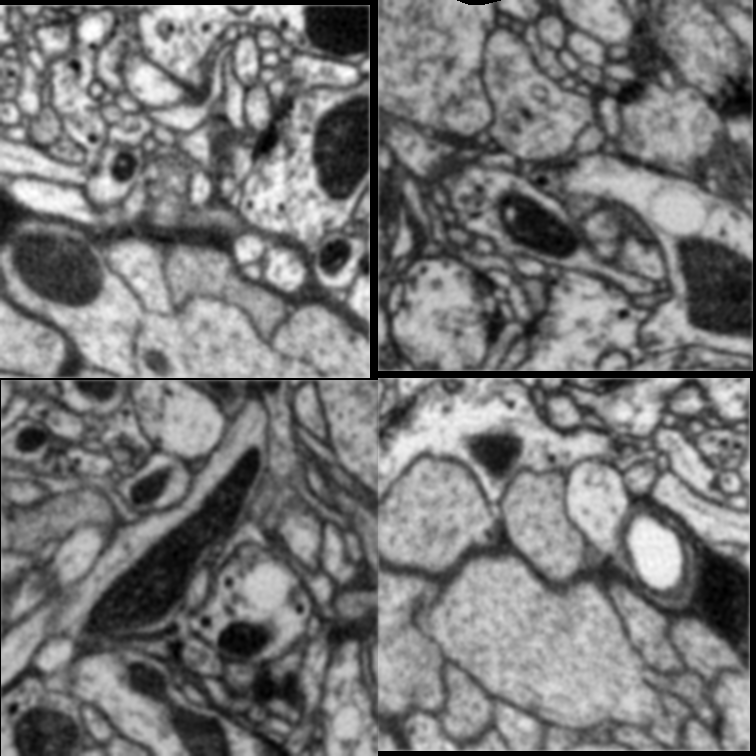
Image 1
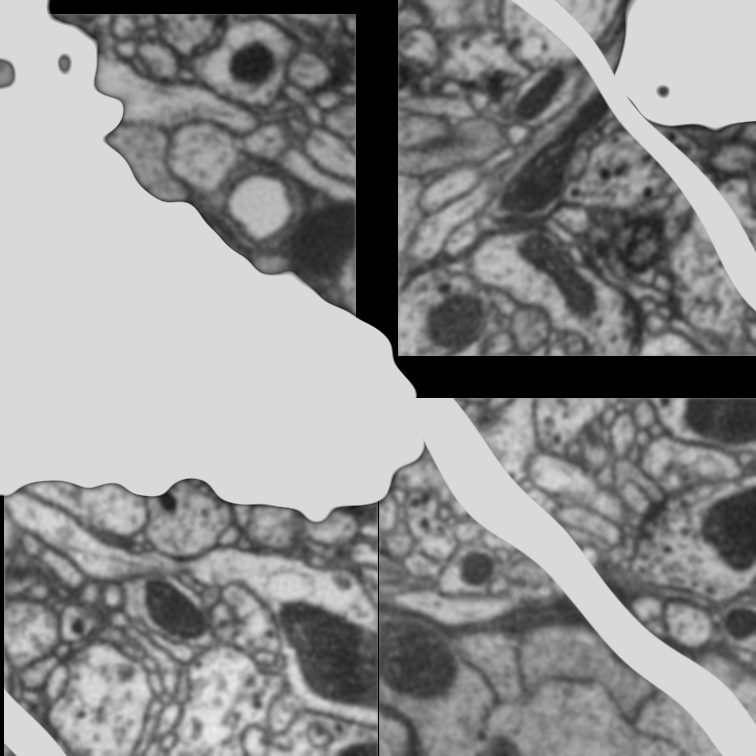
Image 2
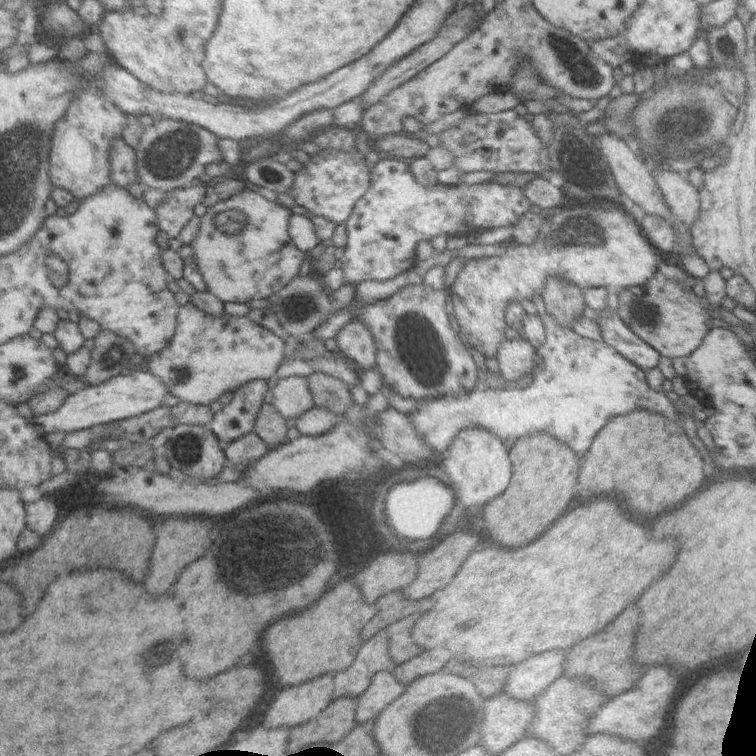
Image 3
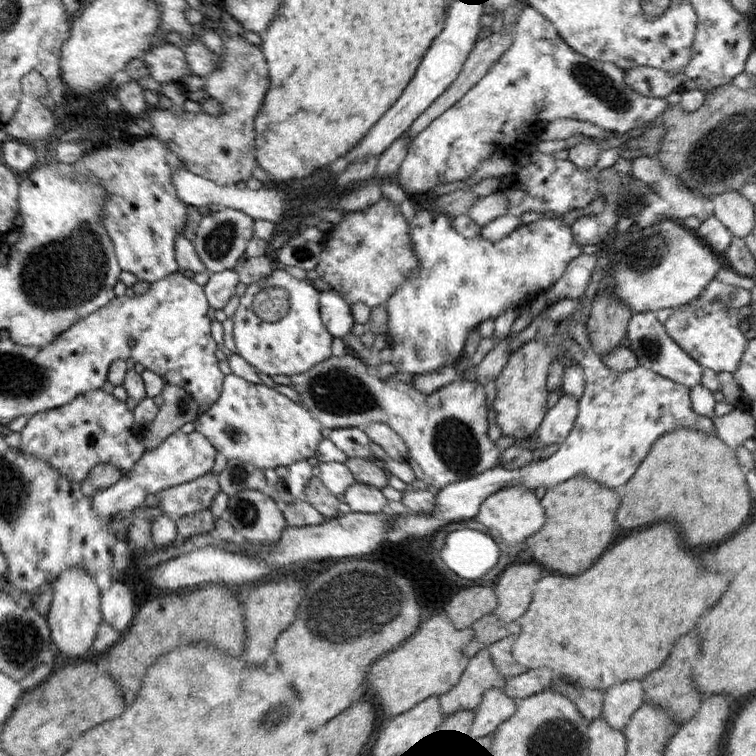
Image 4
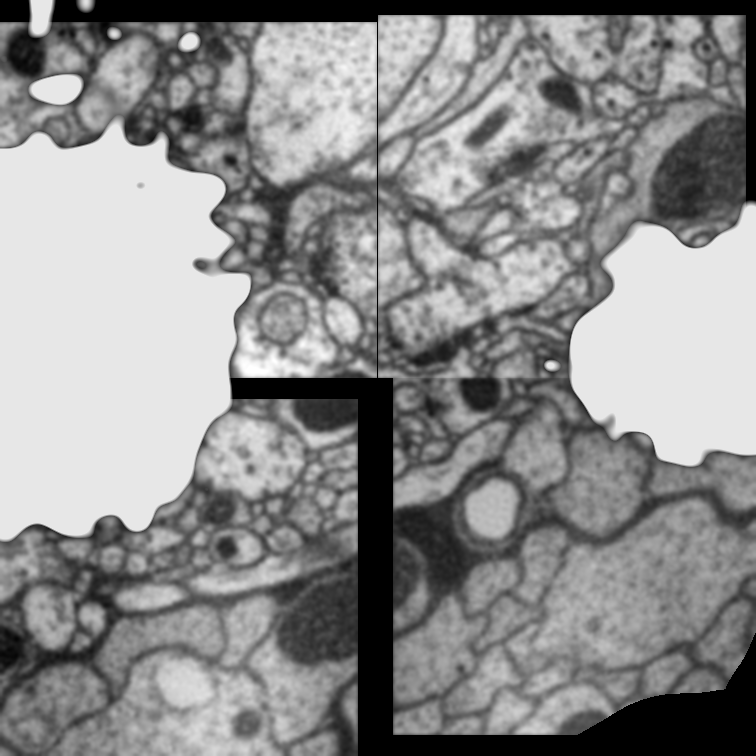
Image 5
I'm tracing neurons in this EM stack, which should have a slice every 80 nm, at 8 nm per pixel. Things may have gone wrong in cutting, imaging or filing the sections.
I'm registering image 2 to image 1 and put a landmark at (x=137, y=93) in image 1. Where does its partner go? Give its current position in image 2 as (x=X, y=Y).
(x=527, y=473)

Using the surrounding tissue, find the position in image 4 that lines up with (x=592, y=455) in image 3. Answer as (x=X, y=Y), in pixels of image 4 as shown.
(x=629, y=495)

